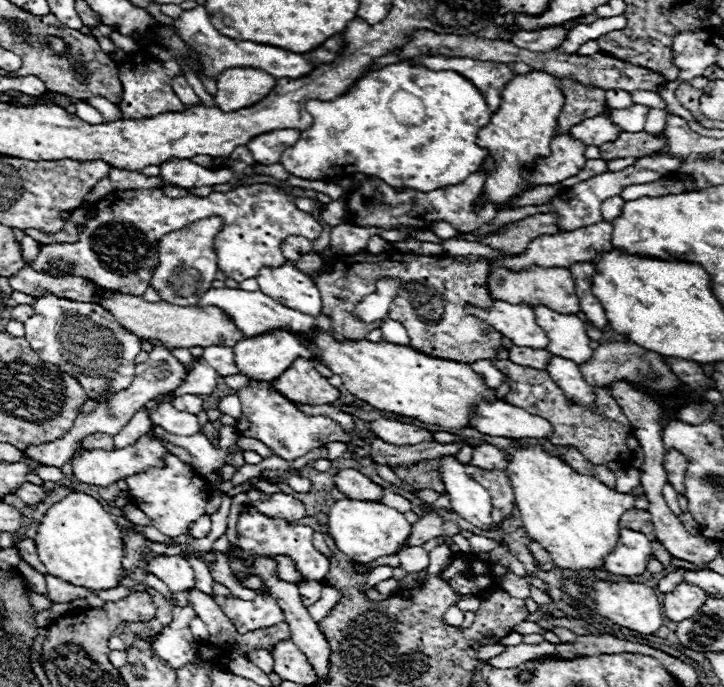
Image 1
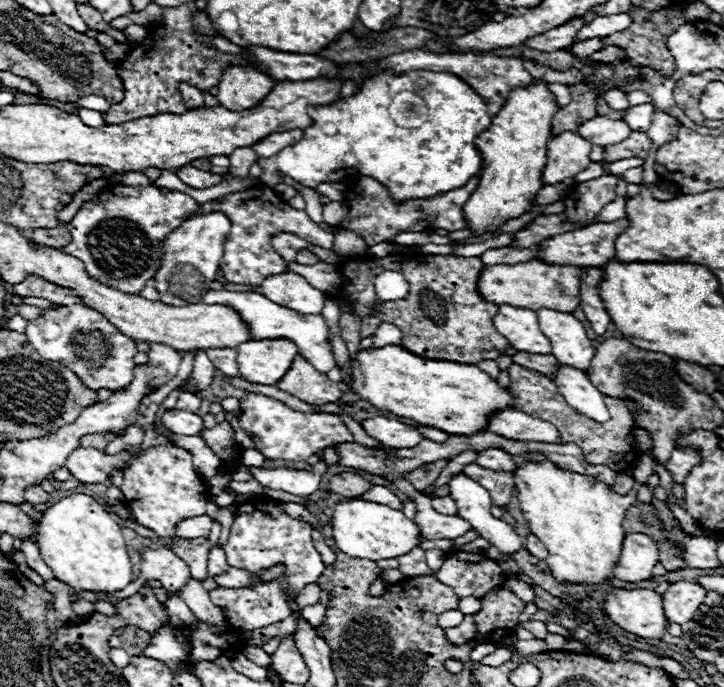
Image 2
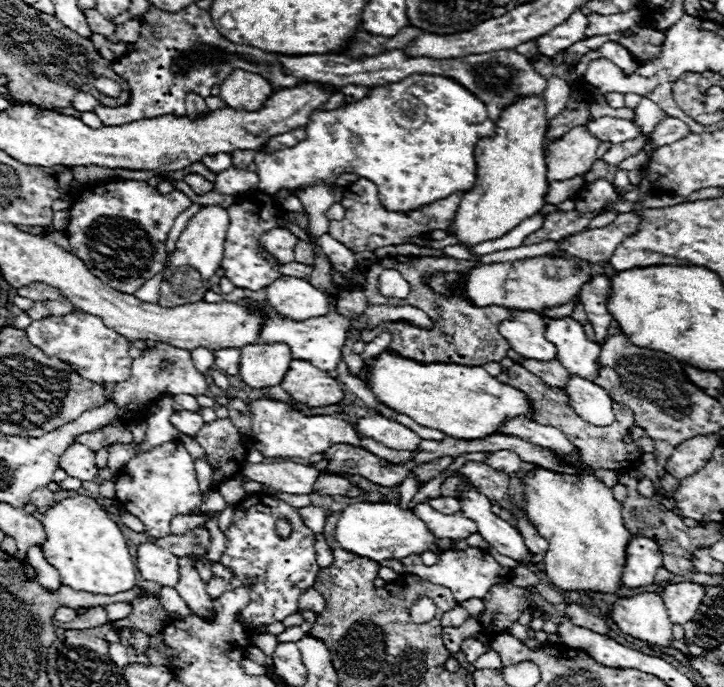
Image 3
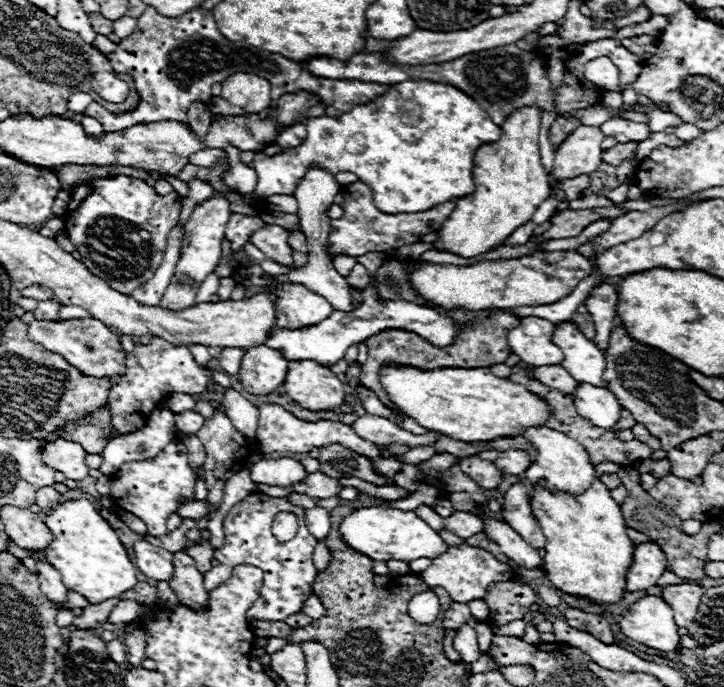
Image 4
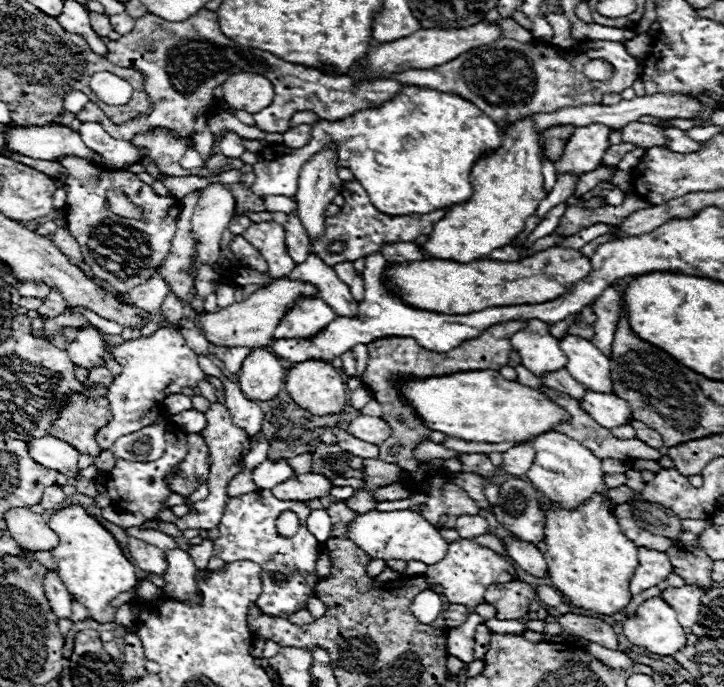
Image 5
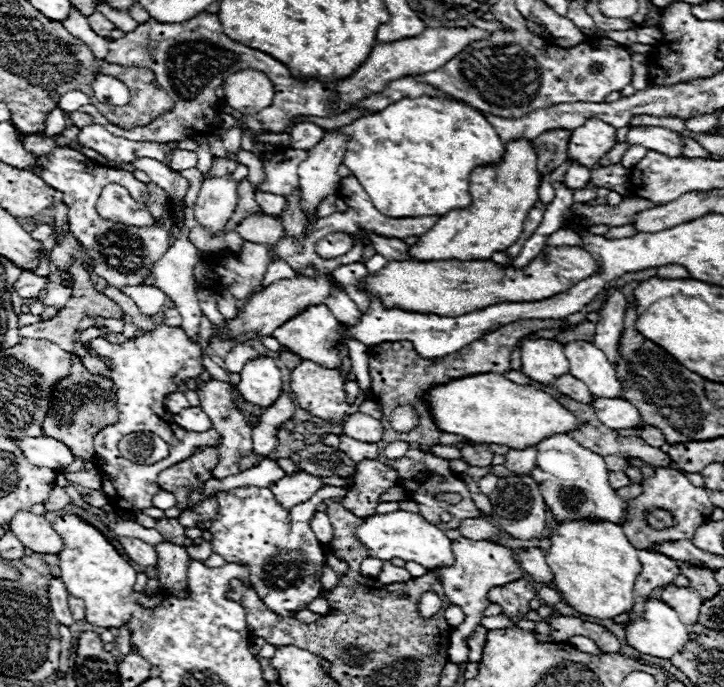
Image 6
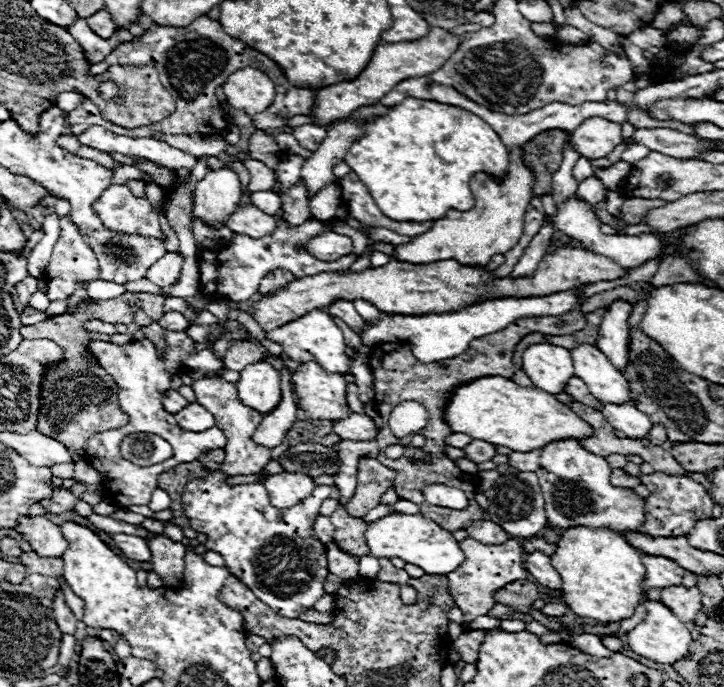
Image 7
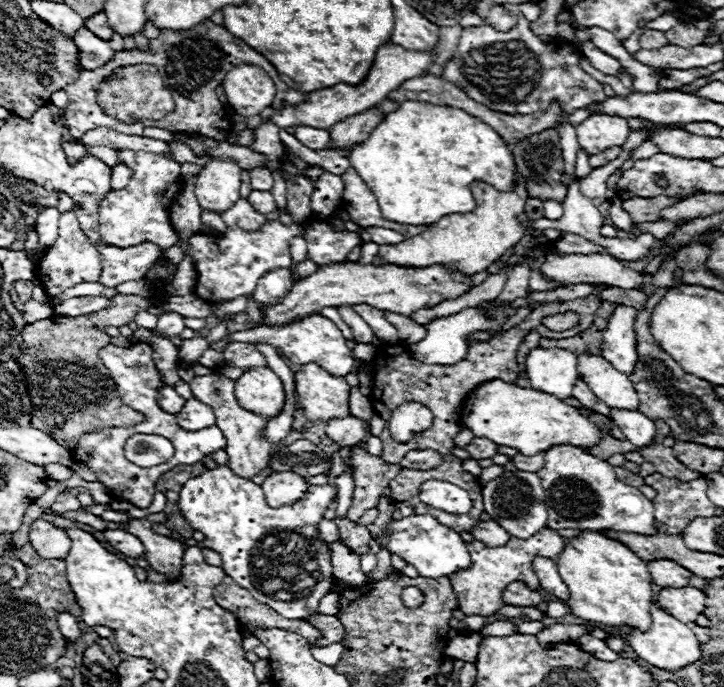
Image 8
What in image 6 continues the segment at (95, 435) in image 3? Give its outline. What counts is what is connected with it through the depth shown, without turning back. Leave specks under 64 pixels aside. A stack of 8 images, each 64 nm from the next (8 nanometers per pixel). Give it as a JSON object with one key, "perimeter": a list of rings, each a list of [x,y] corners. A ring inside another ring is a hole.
{"perimeter":[[[72,356],[70,376],[60,382],[60,386],[52,394],[52,408],[44,420],[44,434],[64,442],[76,458],[92,460],[94,458],[94,434],[104,426],[114,424],[118,420],[118,412],[114,408],[114,390],[112,380],[90,374],[82,362]]]}

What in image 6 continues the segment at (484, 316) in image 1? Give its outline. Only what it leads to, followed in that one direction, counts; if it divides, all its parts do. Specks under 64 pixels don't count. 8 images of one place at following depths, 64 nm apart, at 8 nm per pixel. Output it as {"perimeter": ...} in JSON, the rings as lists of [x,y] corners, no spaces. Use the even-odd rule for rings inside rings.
{"perimeter":[[[532,334],[520,338],[522,372],[536,382],[550,384],[556,376],[568,374],[568,358],[562,344],[548,338],[534,338]]]}

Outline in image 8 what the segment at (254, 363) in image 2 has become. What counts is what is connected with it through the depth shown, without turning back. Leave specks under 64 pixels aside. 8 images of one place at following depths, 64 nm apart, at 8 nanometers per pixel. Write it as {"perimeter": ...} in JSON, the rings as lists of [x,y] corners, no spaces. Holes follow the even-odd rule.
{"perimeter":[[[248,368],[236,380],[238,404],[262,418],[276,416],[284,406],[284,388],[280,378],[268,368]]]}

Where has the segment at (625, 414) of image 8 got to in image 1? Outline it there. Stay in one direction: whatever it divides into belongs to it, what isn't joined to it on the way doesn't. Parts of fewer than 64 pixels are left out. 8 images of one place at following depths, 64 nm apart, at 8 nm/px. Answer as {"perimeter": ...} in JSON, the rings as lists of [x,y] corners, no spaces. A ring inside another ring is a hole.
{"perimeter":[[[552,356],[550,362],[546,364],[548,374],[552,376],[552,380],[564,390],[564,394],[572,400],[572,402],[582,402],[582,404],[590,404],[594,400],[594,392],[592,386],[588,386],[584,382],[584,378],[578,372],[578,366],[574,362],[568,362],[566,358],[556,358]]]}

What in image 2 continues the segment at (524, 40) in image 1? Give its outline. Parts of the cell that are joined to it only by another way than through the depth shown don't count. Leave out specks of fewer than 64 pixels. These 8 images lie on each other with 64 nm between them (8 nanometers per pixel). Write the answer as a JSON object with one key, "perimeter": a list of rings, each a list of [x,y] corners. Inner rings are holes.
{"perimeter":[[[574,18],[572,22],[566,22],[564,26],[556,26],[552,30],[548,30],[546,34],[536,34],[536,36],[528,38],[528,42],[524,42],[524,46],[530,50],[542,50],[542,52],[544,50],[546,52],[562,50],[574,42],[574,36],[582,26],[584,26],[584,20]]]}

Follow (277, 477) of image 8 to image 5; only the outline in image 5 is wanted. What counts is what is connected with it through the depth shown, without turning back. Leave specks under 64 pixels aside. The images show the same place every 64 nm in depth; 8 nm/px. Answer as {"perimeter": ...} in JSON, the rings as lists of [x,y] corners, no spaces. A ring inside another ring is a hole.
{"perimeter":[[[298,474],[278,486],[274,486],[270,492],[278,500],[312,500],[312,498],[326,498],[332,490],[332,484],[328,478],[320,474]]]}

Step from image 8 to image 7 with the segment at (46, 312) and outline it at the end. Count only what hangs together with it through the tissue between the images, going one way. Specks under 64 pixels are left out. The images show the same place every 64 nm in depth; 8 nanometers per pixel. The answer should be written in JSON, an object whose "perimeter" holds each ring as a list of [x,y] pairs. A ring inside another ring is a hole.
{"perimeter":[[[26,306],[22,312],[20,312],[20,320],[26,324],[26,322],[40,322],[40,320],[46,320],[48,316],[44,312],[36,312],[32,306]]]}

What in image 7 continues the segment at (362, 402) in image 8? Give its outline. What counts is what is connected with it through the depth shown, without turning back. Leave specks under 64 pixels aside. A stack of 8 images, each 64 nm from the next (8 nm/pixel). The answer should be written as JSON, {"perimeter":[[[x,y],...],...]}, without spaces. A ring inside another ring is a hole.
{"perimeter":[[[352,382],[352,384],[346,384],[346,400],[348,400],[348,406],[352,412],[364,412],[364,404],[360,402],[358,398],[358,386]]]}

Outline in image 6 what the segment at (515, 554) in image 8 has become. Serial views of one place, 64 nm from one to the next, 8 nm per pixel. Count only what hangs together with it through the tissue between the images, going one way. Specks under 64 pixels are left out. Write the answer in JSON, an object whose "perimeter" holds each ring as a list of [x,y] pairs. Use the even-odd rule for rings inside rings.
{"perimeter":[[[458,538],[452,542],[452,552],[456,554],[456,562],[444,570],[434,570],[444,586],[444,596],[460,606],[466,614],[466,620],[456,626],[450,634],[450,646],[448,646],[448,658],[450,662],[456,662],[456,664],[462,664],[462,662],[468,662],[468,638],[470,634],[474,632],[474,628],[480,624],[482,620],[482,612],[484,608],[490,604],[488,600],[488,590],[492,586],[504,586],[508,582],[514,582],[514,580],[520,580],[522,578],[522,568],[520,564],[516,562],[516,556],[514,556],[514,550],[512,548],[502,548],[498,544],[492,544],[492,542],[480,542],[480,540],[468,540],[468,538]]]}

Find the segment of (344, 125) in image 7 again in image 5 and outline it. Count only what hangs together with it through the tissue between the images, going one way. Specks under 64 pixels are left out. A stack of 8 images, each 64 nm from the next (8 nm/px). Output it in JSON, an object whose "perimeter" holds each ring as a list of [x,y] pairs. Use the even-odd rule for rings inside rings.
{"perimeter":[[[322,150],[314,158],[310,158],[300,172],[300,182],[298,182],[298,192],[294,200],[298,202],[298,214],[302,220],[302,226],[308,232],[310,240],[322,238],[324,236],[324,218],[326,218],[326,206],[334,200],[336,194],[340,194],[342,182],[336,176],[336,152],[334,150]]]}

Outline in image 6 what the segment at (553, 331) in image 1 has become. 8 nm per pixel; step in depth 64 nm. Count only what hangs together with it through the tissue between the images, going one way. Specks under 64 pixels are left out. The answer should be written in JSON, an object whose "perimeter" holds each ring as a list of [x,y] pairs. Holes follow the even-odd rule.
{"perimeter":[[[576,340],[564,344],[564,352],[570,360],[570,374],[580,378],[592,396],[620,398],[620,380],[602,350],[598,350],[592,342]]]}

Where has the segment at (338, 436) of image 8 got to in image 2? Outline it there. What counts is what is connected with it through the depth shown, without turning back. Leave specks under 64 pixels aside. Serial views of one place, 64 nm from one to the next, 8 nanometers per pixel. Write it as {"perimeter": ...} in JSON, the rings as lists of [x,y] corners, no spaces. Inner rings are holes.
{"perimeter":[[[376,416],[360,424],[372,438],[376,438],[380,444],[388,448],[412,448],[424,440],[418,428],[402,424],[398,420],[390,420],[386,416]]]}

